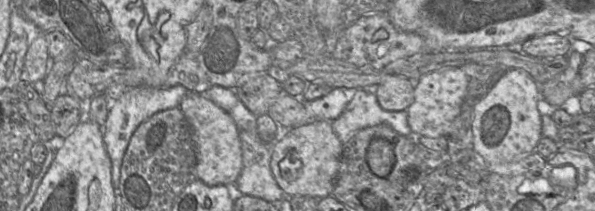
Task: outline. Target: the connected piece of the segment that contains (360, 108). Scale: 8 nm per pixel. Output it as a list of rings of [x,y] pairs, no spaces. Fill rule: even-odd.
[[[365,88],[357,89],[343,113],[331,124],[342,144],[357,131],[377,125],[388,125],[406,137],[412,135],[407,111],[384,110],[378,102],[376,93]]]

